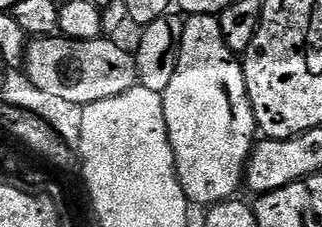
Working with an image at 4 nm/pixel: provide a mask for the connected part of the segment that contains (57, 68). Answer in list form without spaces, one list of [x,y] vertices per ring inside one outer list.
[[[61,34],[34,37],[27,42],[24,72],[38,91],[62,103],[85,105],[116,97],[139,86],[138,66],[131,52],[126,52],[109,37],[92,41],[67,39]]]

